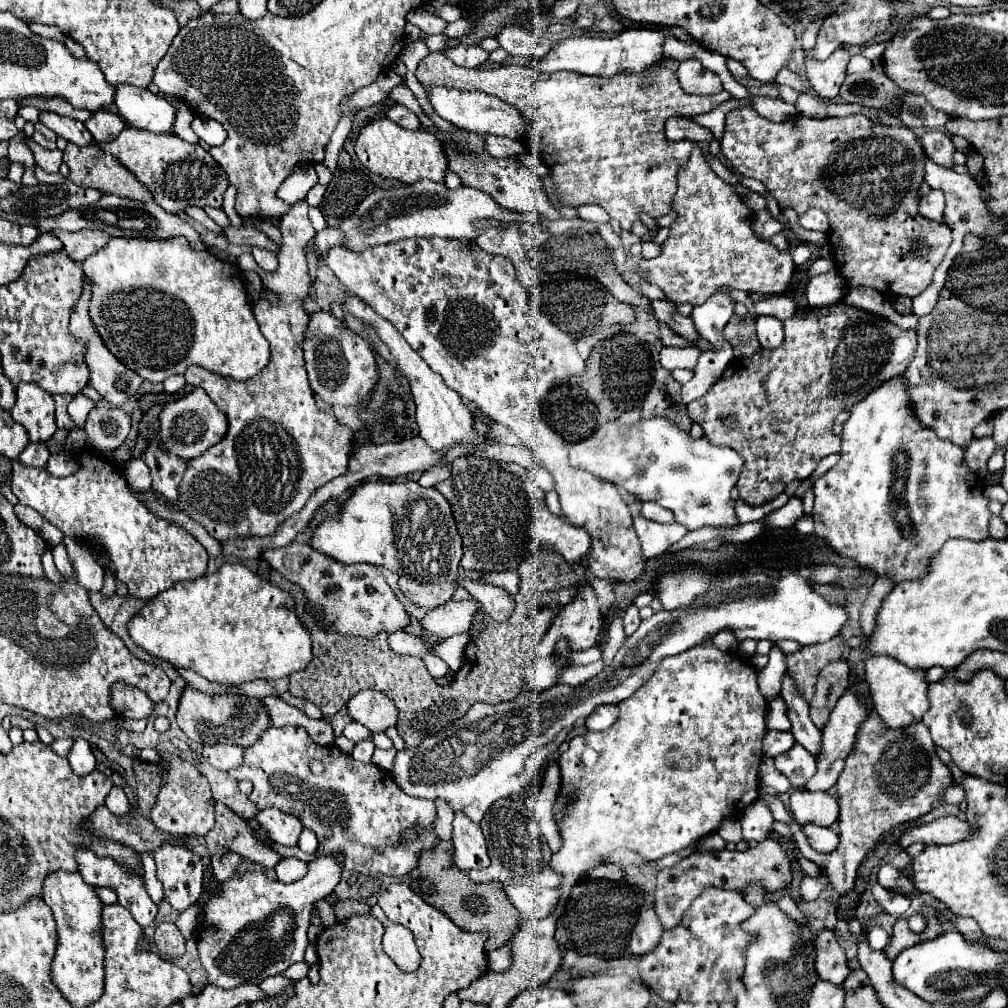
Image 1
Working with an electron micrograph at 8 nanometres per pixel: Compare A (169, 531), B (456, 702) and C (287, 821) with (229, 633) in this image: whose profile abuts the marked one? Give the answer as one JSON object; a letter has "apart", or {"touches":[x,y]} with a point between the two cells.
{"A":{"touches":[173,584]},"B":{"touches":[299,621]},"C":"apart"}

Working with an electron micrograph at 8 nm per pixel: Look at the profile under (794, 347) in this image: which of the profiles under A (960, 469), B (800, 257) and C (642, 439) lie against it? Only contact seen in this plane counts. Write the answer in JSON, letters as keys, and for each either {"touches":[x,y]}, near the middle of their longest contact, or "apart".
{"A":{"touches":[872,390]},"B":"apart","C":{"touches":[730,448]}}

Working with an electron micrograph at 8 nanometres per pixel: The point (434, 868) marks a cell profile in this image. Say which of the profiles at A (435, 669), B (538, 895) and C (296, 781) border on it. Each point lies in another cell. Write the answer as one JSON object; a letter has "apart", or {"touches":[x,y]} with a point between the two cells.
{"A":"apart","B":{"touches":[512,903]},"C":{"touches":[422,853]}}

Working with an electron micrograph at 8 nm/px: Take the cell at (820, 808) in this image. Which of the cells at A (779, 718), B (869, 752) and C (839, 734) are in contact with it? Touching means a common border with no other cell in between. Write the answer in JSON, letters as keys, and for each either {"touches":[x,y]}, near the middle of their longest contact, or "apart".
{"A":"apart","B":{"touches":[792,815]},"C":{"touches":[814,791]}}

